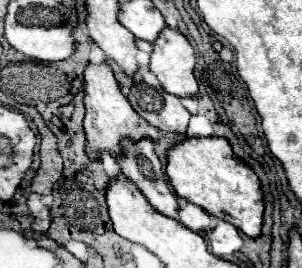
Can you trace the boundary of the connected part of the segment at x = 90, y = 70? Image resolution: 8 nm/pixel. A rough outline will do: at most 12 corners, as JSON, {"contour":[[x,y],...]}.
{"contour":[[88,64],[86,154],[118,160],[124,140],[158,142],[110,66]]}

